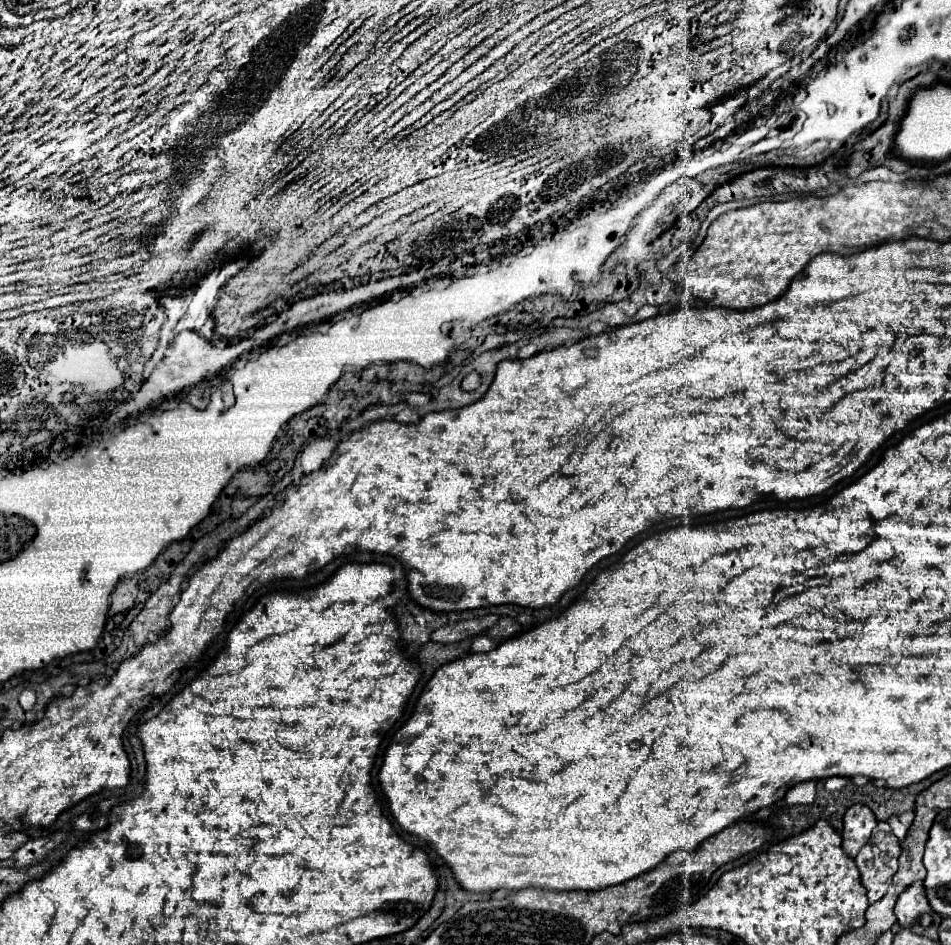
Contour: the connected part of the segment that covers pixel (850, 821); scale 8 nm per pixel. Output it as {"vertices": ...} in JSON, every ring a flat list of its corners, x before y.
{"vertices":[[851,806,843,816,843,850,855,858,859,848,867,844,873,828,877,826,877,818,867,806]]}

